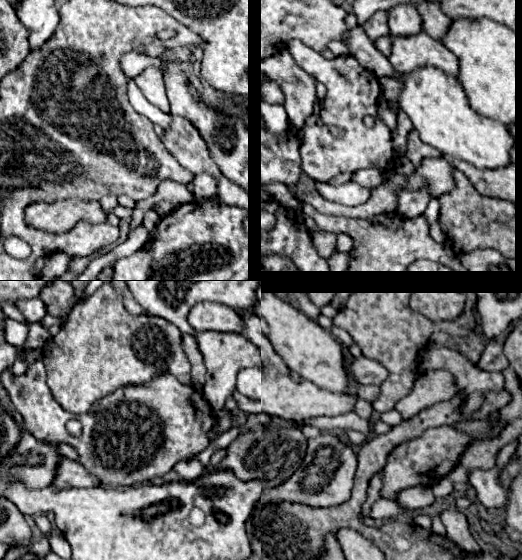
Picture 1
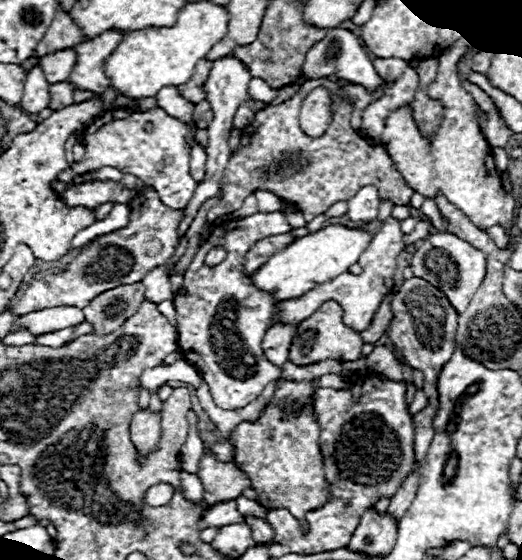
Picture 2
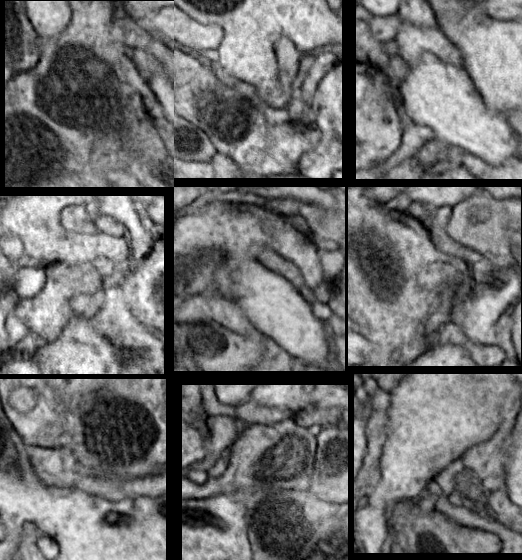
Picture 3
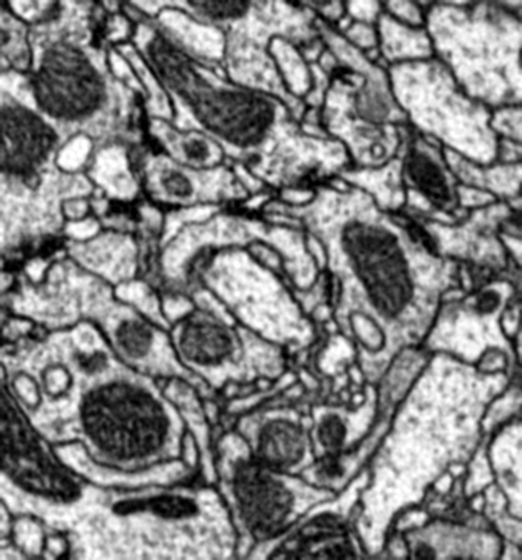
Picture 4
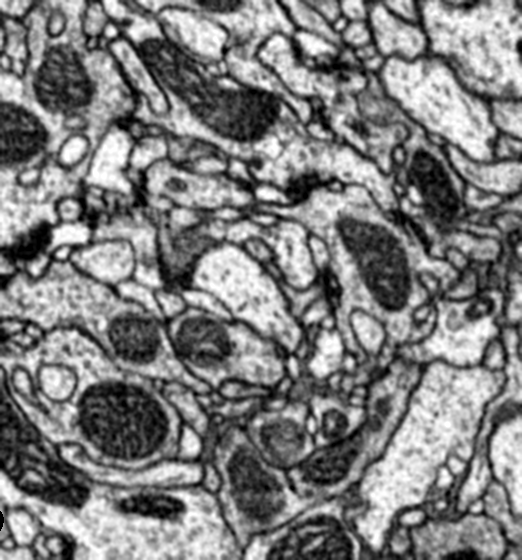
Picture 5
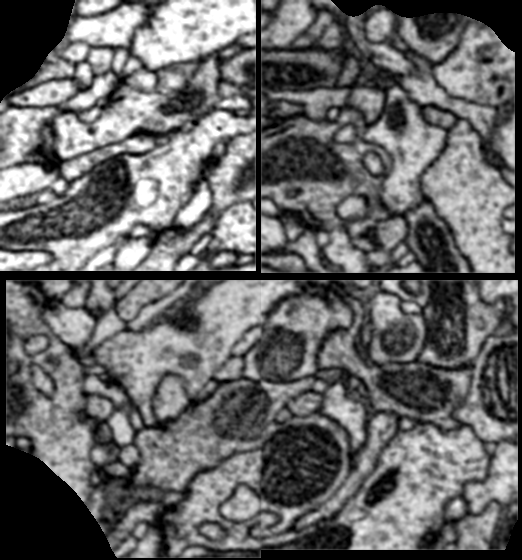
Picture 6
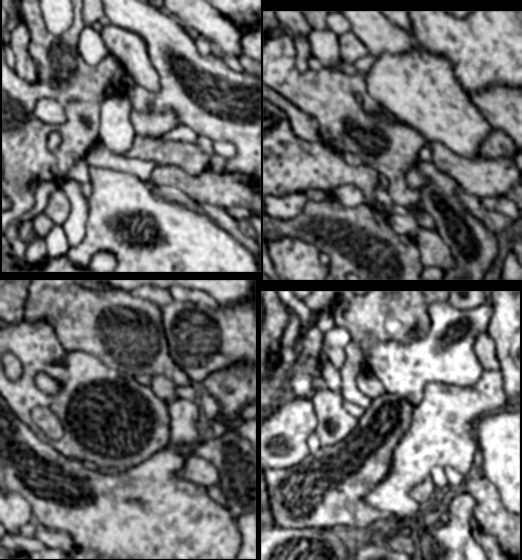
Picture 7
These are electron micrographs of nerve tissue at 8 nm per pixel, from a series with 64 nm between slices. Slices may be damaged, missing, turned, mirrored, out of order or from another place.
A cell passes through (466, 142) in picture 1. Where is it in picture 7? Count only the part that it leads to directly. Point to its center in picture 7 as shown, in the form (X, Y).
(419, 89)

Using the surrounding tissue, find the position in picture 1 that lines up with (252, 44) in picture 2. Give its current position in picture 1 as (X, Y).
(478, 195)

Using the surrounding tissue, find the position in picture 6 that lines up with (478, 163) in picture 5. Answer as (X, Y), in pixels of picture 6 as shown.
(275, 27)

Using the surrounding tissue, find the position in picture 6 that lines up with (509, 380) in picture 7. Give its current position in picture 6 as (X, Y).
(466, 113)

